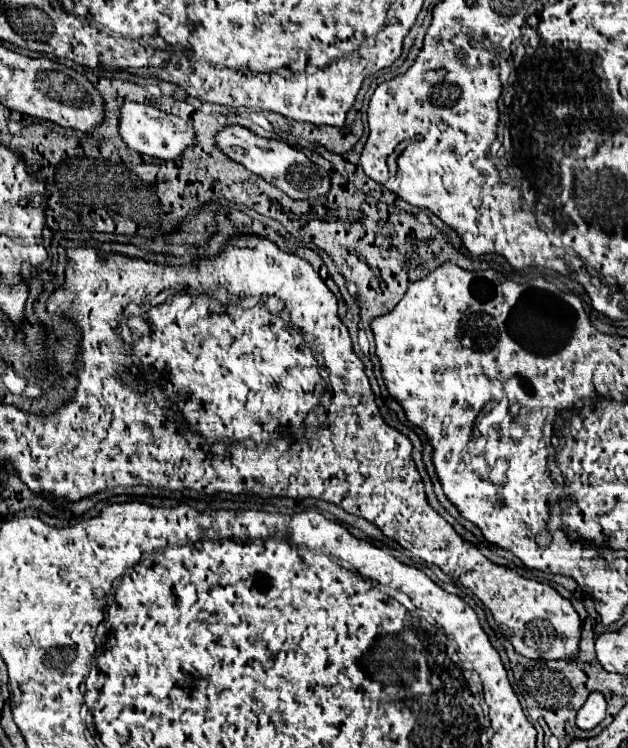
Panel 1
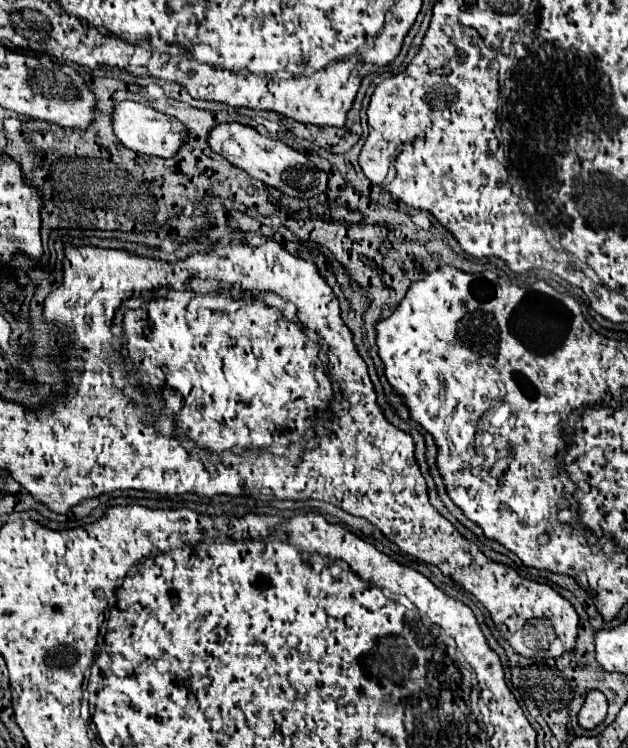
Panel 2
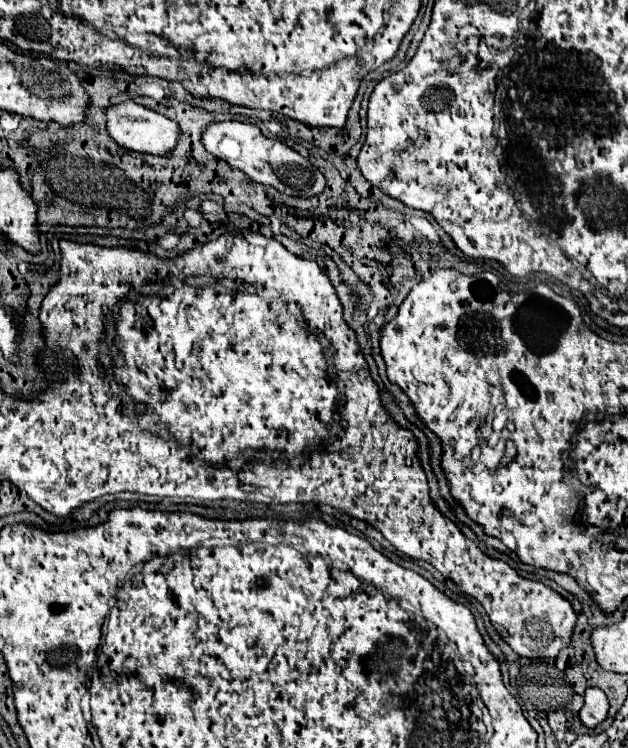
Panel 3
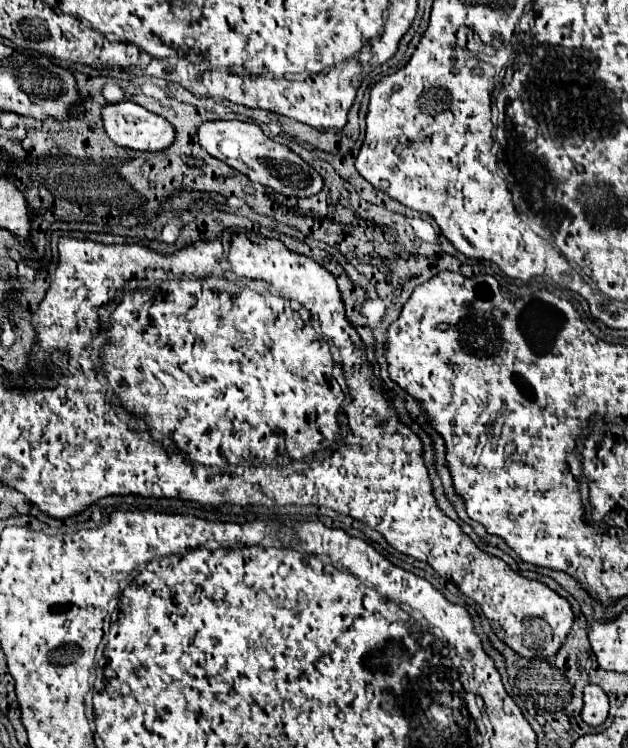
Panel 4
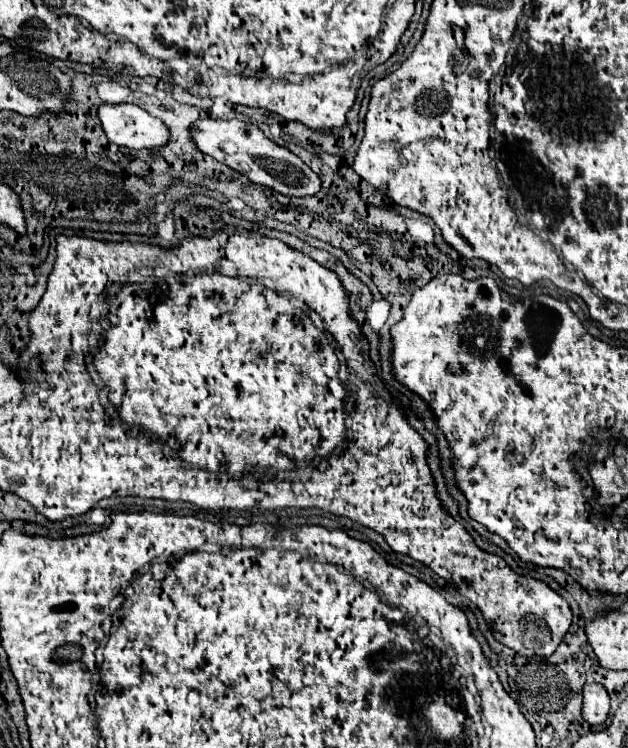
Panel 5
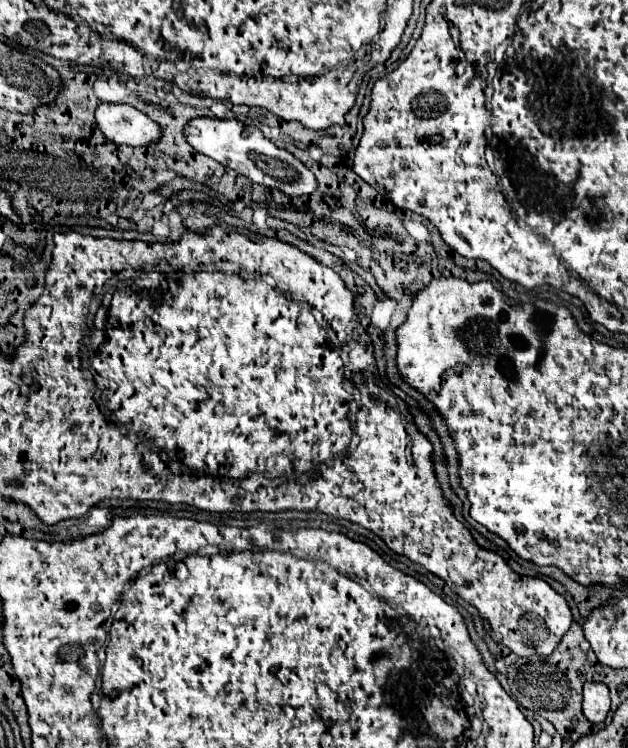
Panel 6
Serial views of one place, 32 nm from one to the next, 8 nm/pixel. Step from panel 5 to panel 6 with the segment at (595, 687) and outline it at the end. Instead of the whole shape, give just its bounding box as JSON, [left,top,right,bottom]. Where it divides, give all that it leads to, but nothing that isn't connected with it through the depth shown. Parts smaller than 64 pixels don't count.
[584,682,610,724]

